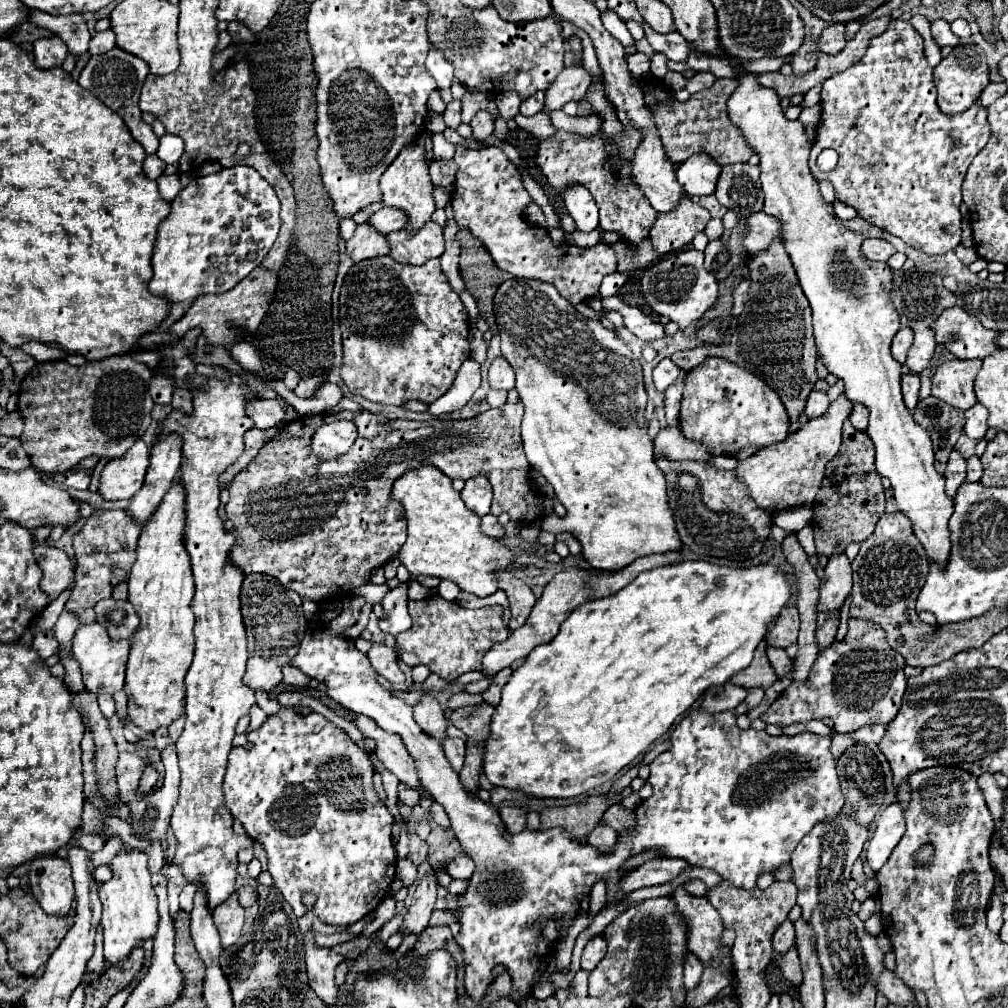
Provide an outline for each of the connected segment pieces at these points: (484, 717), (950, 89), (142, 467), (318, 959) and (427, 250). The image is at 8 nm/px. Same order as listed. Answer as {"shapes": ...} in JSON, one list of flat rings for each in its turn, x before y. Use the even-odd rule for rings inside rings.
{"shapes":[[[480,704,480,706,466,706,452,710,450,722,460,728,466,738,466,762,460,770,460,780,466,790,476,794,478,790,478,772,482,770,482,756,484,756,484,740,488,736,490,718,494,714,494,706]],[[976,44,956,46,950,56,942,58,942,62,934,68,934,84,938,88,938,106,944,114,958,114,968,110,982,94,982,90,990,84,986,54]],[[144,440,134,442,120,458,112,458,100,476,98,494,104,500,132,498,144,482,146,468,150,464,150,446]],[[304,934,306,944,306,968,308,968,308,982,314,994,326,1004,336,1004,338,986,334,982,334,970,344,960,342,954,330,948,318,948,314,944,314,934]],[[428,220,418,232,408,234,406,230,388,234,388,244,392,248,390,256,402,264,424,264,444,252,442,226]]]}

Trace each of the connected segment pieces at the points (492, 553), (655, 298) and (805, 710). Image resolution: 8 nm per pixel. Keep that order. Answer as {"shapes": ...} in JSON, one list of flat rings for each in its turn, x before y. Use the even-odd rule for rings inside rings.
{"shapes":[[[436,466,410,470,394,482,392,496,402,502,408,520,408,540,398,558,414,578,436,576,452,580,460,590,480,598,498,590,496,574,512,568,514,552,502,540,490,538,480,530,480,516,464,506,460,492,452,488,452,480,444,472,436,470]],[[682,250,680,254,672,254,658,264,652,264,642,274,642,292,646,302,654,308,654,312,662,316,670,316,682,330,694,320,702,318,702,314,716,302,718,296,718,280,704,268,704,254,698,250]],[[850,618,846,638,820,650,808,680,792,682,760,718,766,724,788,726,828,716,834,720,834,732,842,734,868,724,888,724,898,714,906,690,904,666,902,654,888,646,880,626,870,620],[850,694,856,702,848,700]]]}

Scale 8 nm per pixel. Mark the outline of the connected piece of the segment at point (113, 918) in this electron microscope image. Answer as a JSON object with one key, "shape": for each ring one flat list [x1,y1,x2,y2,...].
{"shape":[[120,848,120,852,110,860,112,878,104,882,98,890,100,902,104,906,102,912,102,928,104,928,104,956,108,964,122,962,128,958,132,948,140,946,146,938,156,934,156,894,150,884,150,872,146,864,146,854,140,850]]}

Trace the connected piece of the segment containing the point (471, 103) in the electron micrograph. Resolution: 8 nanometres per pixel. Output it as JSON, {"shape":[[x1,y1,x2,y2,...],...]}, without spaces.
{"shape":[[468,90,462,98,462,122,470,122,478,110,488,110,490,114,496,114,498,108,494,104,494,94,480,92,480,90]]}

